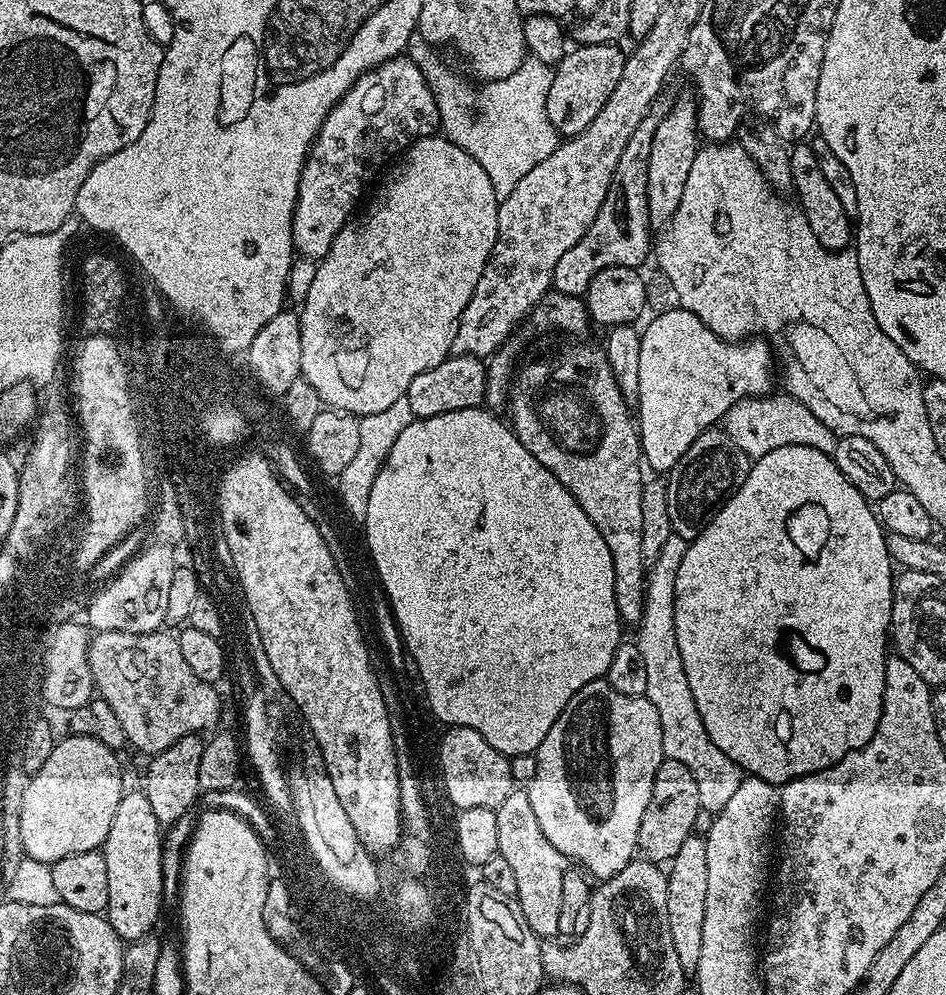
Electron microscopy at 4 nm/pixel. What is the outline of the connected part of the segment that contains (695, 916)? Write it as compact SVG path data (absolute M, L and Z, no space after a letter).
M693 834L682 842L678 854L667 865L666 926L670 930L670 942L678 954L685 974L695 973L702 958L702 918L706 914L706 839Z

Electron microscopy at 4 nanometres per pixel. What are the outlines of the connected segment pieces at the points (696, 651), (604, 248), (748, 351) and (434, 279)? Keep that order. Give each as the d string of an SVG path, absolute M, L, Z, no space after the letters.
M782 446L778 450L770 450L770 454L762 454L751 461L746 474L746 482L742 482L742 486L716 511L712 520L696 533L696 537L688 545L686 554L682 554L682 566L678 566L678 578L674 578L674 634L678 638L678 654L682 654L686 682L690 684L690 694L694 698L694 706L698 706L702 726L706 728L706 734L710 734L710 742L714 742L714 746L718 746L718 750L722 750L722 754L726 754L726 758L733 760L740 767L741 773L757 776L760 780L783 786L790 780L798 779L799 776L809 776L834 766L846 754L866 746L866 742L870 742L870 738L874 738L874 730L876 723L880 721L880 711L884 701L884 675L890 652L892 626L894 565L886 550L885 535L885 529L882 527L873 505L865 496L858 494L858 490L854 490L854 486L848 481L846 474L842 474L842 470L838 470L835 459L829 453L810 446Z
M650 114L642 118L642 122L638 122L638 130L630 134L630 142L626 142L626 150L622 150L622 158L618 158L618 166L614 170L606 202L602 202L602 210L598 210L598 218L590 222L590 230L586 230L586 234L582 234L582 238L578 238L578 242L574 242L574 246L570 246L570 250L566 250L562 258L558 258L558 266L554 266L552 288L555 291L583 297L594 274L610 266L639 269L649 259L646 178L650 162L650 142L659 121L659 115Z
M682 307L653 315L651 319L652 321L648 325L643 325L640 338L640 353L638 354L638 390L640 391L638 435L640 438L640 451L647 467L649 464L656 471L653 473L667 474L676 465L678 458L682 458L682 454L686 454L686 450L690 450L690 442L694 442L694 438L698 438L698 434L702 434L707 428L719 425L723 421L724 415L730 410L730 406L734 406L740 400L769 395L773 391L772 376L768 373L768 350L761 339L752 338L744 343L722 340L720 337L715 336L693 312L688 312Z
M443 134L421 136L419 140L415 140L399 157L395 167L396 166L397 168L392 172L392 177L377 190L376 197L374 197L372 201L370 201L371 199L367 201L367 204L369 204L368 209L364 212L364 217L362 217L361 220L359 220L359 218L353 219L351 222L345 224L344 229L334 238L330 250L324 255L324 259L315 265L316 273L313 274L312 281L308 284L308 293L304 296L304 305L298 308L298 315L300 318L301 377L320 396L321 401L323 401L329 409L338 412L351 412L352 415L357 418L369 416L370 414L378 414L378 410L387 410L392 403L405 399L408 395L410 382L414 382L414 378L418 378L418 374L422 374L422 370L430 370L434 366L438 366L438 362L442 362L450 355L452 352L452 343L454 342L454 334L458 334L458 322L462 318L462 310L466 310L466 306L474 294L474 286L478 286L478 278L482 278L482 270L486 266L486 262L494 250L496 235L498 234L498 210L500 209L500 205L494 194L494 186L490 186L490 177L486 174L486 170L482 170L482 166L478 166L476 159L466 150L459 148L453 140L449 140L448 137Z

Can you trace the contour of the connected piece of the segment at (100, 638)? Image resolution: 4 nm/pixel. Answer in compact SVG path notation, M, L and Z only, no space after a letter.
M157 630L142 633L140 635L124 632L97 631L93 636L93 640L89 639L86 644L88 670L92 675L92 683L95 691L98 693L99 699L105 700L110 706L110 710L114 710L114 714L118 718L118 722L124 731L124 739L129 745L133 744L140 752L155 754L162 750L166 750L175 740L181 740L184 736L203 733L203 728L210 728L209 730L212 730L217 727L217 725L215 726L216 719L220 716L220 696L215 692L217 689L213 687L213 685L206 684L204 681L199 680L194 674L194 670L190 670L190 666L186 666L186 658L182 658L180 642L175 635L167 636L164 630Z

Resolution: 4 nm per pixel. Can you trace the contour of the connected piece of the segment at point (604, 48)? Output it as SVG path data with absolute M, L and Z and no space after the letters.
M582 44L573 49L573 52L572 49L565 51L559 64L555 65L550 94L546 98L546 114L557 133L564 138L577 136L579 132L586 130L586 126L590 126L590 122L594 122L594 118L598 118L598 110L606 106L606 98L614 94L614 86L618 86L622 78L626 59L625 53L620 53L616 44Z

